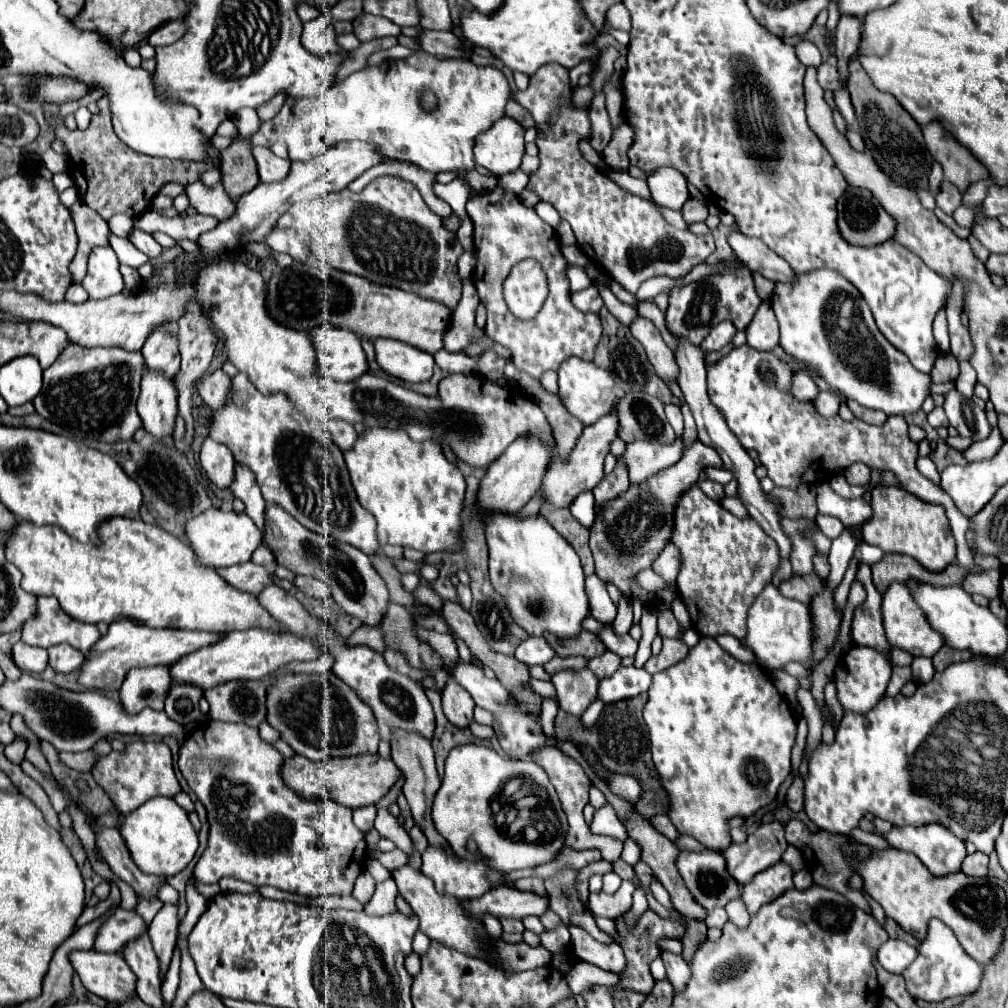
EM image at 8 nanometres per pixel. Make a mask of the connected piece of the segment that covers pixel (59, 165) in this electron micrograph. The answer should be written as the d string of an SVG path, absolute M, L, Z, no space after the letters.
M46 150L46 152L42 154L42 162L44 162L44 166L46 166L52 174L66 170L66 160L62 158L62 154L56 154L54 150Z

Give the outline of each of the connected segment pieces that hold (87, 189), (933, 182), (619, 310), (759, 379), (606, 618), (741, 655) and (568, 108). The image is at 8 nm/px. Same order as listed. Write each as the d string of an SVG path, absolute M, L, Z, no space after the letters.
M100 100L100 114L96 114L86 130L68 130L64 122L58 120L56 124L56 138L64 142L68 150L68 174L74 180L74 186L80 192L80 200L98 212L106 222L114 214L126 214L130 218L136 218L144 214L150 206L154 196L160 192L160 188L168 182L178 182L182 186L188 186L198 180L198 176L208 170L206 164L194 164L194 162L172 162L162 158L152 158L134 152L124 142L120 142L112 130L110 122L110 108L108 102Z
M932 164L932 172L930 172L930 192L936 196L936 192L940 192L940 184L942 184L942 168L940 164Z
M596 280L592 282L592 286L594 286L594 288L598 288L598 292L600 292L602 300L604 300L604 306L610 310L610 314L614 314L622 324L630 326L630 322L636 318L638 310L636 310L634 306L630 306L630 304L620 302L620 300L610 292L610 288L608 288L608 286L602 286L602 284L598 284Z
M750 346L728 352L720 362L708 366L708 396L712 404L724 416L728 428L736 434L744 448L754 448L760 462L768 470L768 478L774 486L798 488L802 484L814 484L830 480L836 470L848 468L856 462L866 464L872 470L890 470L898 476L902 488L926 502L942 504L948 512L948 520L956 540L956 561L972 573L983 570L974 562L965 534L968 518L960 516L948 494L934 482L924 478L916 470L916 442L908 438L908 422L904 416L890 416L886 424L872 426L858 418L844 422L840 416L824 418L816 412L808 400L796 400L790 392L794 370L772 352L756 352Z
M588 576L585 579L586 590L588 590L588 602L590 602L590 616L594 616L600 622L612 622L616 616L616 606L612 604L608 592L606 592L606 584L596 576Z
M716 636L716 640L736 660L740 660L740 662L752 662L754 660L754 654L748 652L748 650L744 650L744 646L740 646L738 638L732 638L732 636Z
M560 64L542 66L530 78L526 90L512 92L512 100L532 114L538 132L540 168L530 176L528 188L552 204L562 220L572 226L578 248L590 262L598 262L628 292L636 294L640 284L654 276L682 278L714 252L712 234L696 236L688 230L676 230L664 220L654 202L620 188L582 156L578 142L592 136L592 126L588 110L572 104L566 68Z

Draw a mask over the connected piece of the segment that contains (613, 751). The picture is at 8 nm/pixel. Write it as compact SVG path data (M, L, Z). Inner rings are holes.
M644 692L636 698L606 704L600 718L596 720L596 724L592 728L584 728L580 718L576 718L576 716L564 712L564 710L558 710L556 736L562 742L566 738L566 740L580 742L580 744L592 748L596 752L596 756L600 756L598 760L606 766L606 770L636 776L640 780L640 786L644 788L644 796L640 798L640 802L634 804L634 808L642 816L654 816L654 814L660 814L660 812L668 812L668 794L664 794L664 790L658 782L656 770L652 766L650 750L648 750L648 728L646 728L644 718L642 718L642 708L644 708L646 700L648 700L648 694Z

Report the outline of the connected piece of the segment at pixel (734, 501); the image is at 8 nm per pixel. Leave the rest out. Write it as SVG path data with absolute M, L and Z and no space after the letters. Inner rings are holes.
M725 497L721 504L726 510L740 519L750 517L748 511L738 497Z

